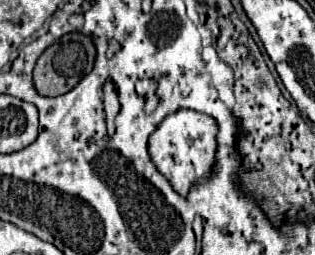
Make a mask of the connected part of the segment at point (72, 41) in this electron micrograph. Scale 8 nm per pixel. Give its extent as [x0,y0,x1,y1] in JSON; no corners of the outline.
[33,31,95,97]

